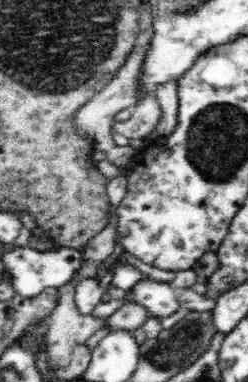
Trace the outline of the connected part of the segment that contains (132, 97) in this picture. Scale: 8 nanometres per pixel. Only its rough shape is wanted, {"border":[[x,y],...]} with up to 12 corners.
{"border":[[153,30],[139,31],[115,78],[76,113],[77,132],[97,156],[126,168],[134,149],[115,144],[111,125],[141,96]]}

